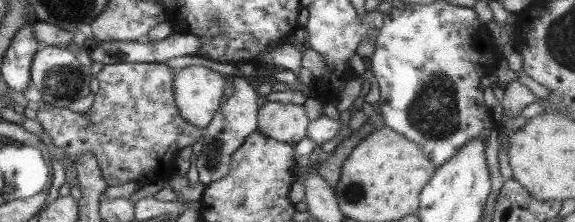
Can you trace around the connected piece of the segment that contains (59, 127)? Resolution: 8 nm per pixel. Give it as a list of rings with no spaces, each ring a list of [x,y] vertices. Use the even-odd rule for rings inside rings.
[[[118,63],[116,65],[105,65],[100,69],[99,74],[96,78],[95,83],[95,99],[92,103],[92,107],[88,109],[85,114],[80,112],[72,112],[68,108],[58,108],[56,106],[50,105],[45,102],[38,102],[34,106],[37,111],[37,118],[35,119],[42,125],[45,132],[52,137],[53,144],[56,147],[59,147],[69,161],[78,161],[78,158],[83,153],[93,153],[93,156],[96,158],[100,169],[102,170],[102,175],[104,181],[107,181],[107,184],[112,187],[113,185],[124,185],[128,181],[136,181],[141,187],[147,184],[152,184],[159,180],[166,180],[169,175],[174,175],[176,173],[176,157],[179,151],[182,151],[184,147],[190,147],[194,143],[198,143],[198,139],[203,136],[205,129],[201,127],[196,127],[195,125],[189,124],[189,121],[186,121],[179,112],[175,102],[175,91],[174,91],[174,78],[176,71],[172,69],[166,63]]]

